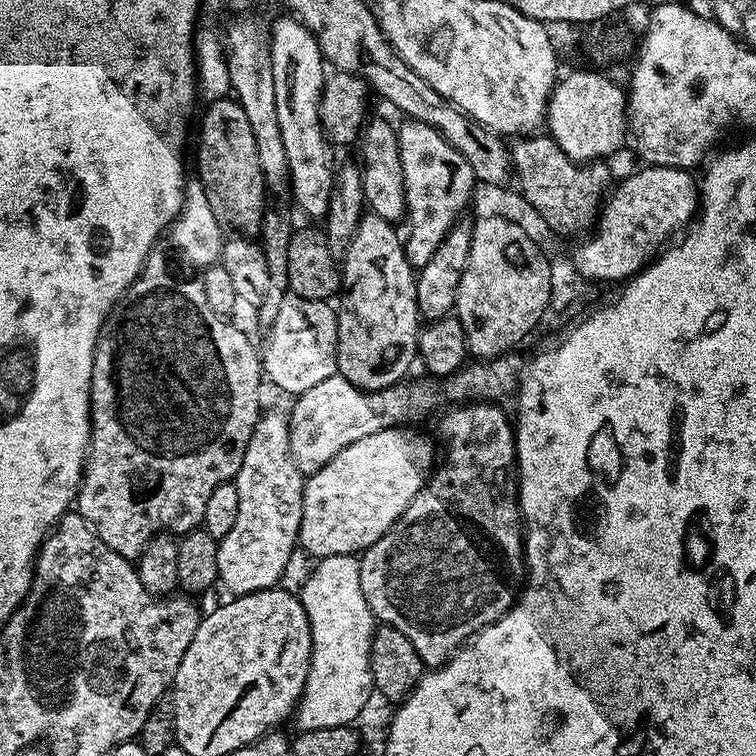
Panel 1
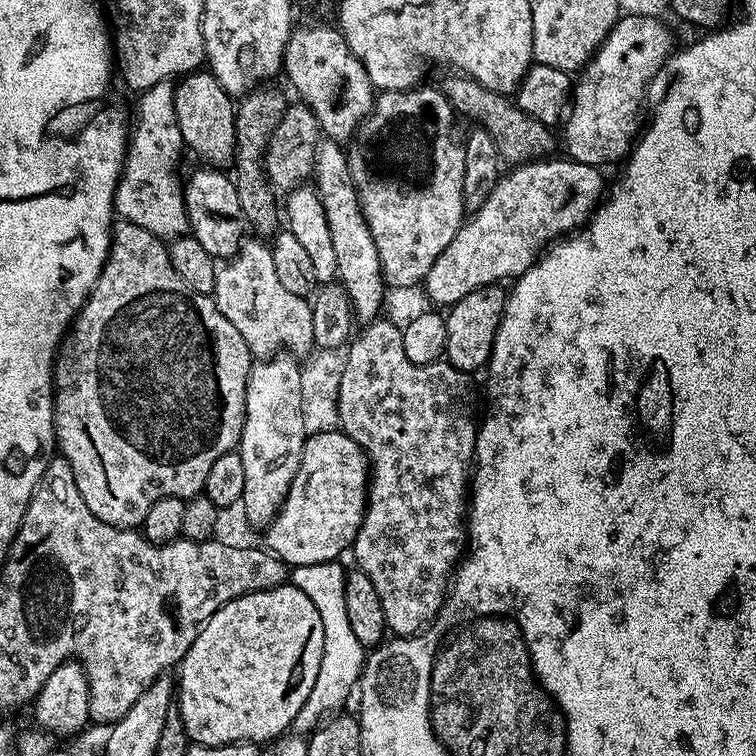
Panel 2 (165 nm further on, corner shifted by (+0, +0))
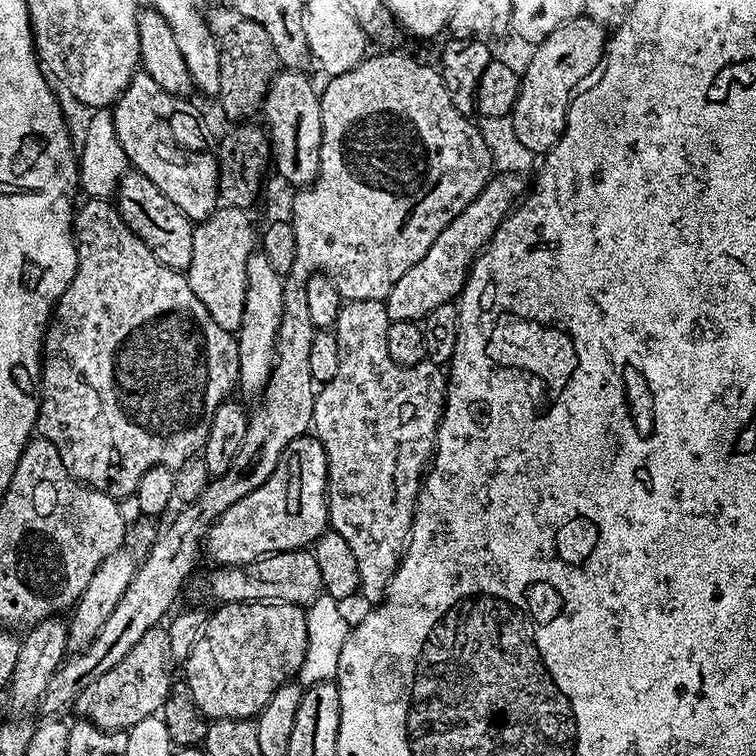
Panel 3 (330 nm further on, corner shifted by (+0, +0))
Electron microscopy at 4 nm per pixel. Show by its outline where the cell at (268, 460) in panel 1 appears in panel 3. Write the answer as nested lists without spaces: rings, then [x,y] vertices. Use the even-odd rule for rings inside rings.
[[[256,250],[246,262],[246,282],[248,289],[244,299],[244,313],[236,336],[240,363],[238,388],[239,391],[259,394],[270,378],[272,365],[276,363],[276,335],[284,313],[284,280],[274,270],[274,266],[266,262],[264,251]]]

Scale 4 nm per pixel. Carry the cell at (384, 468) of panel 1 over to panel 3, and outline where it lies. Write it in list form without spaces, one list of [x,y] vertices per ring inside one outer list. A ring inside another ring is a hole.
[[[315,435],[294,438],[274,474],[258,486],[242,502],[234,502],[218,522],[208,531],[206,556],[216,566],[249,564],[261,560],[269,552],[289,552],[295,548],[307,549],[329,527],[328,523],[328,463],[326,450]]]

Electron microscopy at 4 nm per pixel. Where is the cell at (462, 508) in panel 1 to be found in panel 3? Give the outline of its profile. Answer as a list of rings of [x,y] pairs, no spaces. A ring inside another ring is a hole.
[[[350,300],[341,303],[334,329],[338,342],[338,374],[334,374],[334,378],[330,378],[330,382],[316,392],[316,401],[312,411],[314,435],[322,442],[328,463],[328,523],[332,530],[342,534],[342,538],[350,542],[350,550],[354,550],[354,559],[358,561],[360,592],[366,599],[372,600],[368,602],[383,600],[388,584],[392,581],[392,575],[396,573],[396,567],[400,565],[400,560],[404,557],[408,536],[412,533],[412,519],[416,513],[416,500],[420,496],[420,485],[426,475],[432,453],[436,450],[436,431],[444,413],[444,399],[448,397],[448,378],[441,365],[431,364],[426,358],[421,364],[402,366],[394,362],[394,358],[390,358],[390,350],[386,350],[386,330],[389,323],[388,311],[383,300]]]

